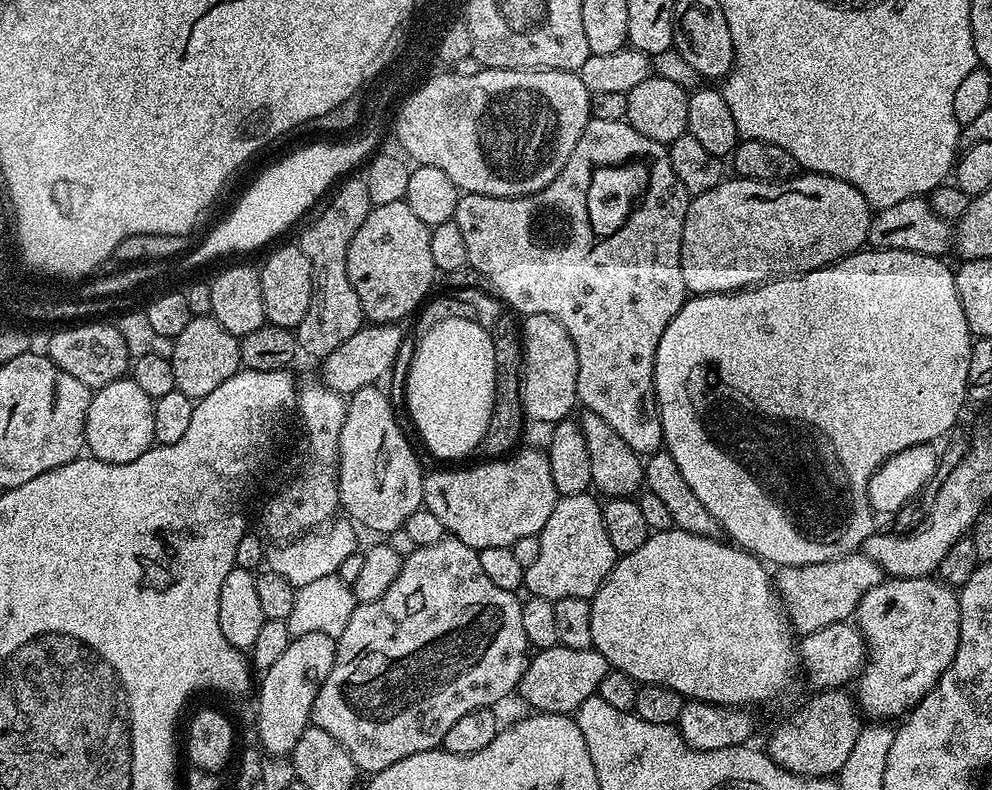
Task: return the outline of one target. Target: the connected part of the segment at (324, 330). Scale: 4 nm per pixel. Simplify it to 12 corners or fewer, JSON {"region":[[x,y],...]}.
{"region":[[347,180],[298,239],[312,297],[299,351],[334,354],[366,323],[346,254],[374,205]]}

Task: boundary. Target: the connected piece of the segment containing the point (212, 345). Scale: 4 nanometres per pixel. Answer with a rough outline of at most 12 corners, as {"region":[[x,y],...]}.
{"region":[[211,315],[174,337],[176,391],[193,402],[241,371],[240,342]]}

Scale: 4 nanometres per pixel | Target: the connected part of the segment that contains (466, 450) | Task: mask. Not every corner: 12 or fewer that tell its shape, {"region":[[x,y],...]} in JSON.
{"region":[[451,316],[419,337],[404,400],[440,460],[475,453],[494,342]]}

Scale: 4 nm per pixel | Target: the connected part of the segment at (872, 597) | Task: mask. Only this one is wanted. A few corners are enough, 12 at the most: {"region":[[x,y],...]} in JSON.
{"region":[[886,578],[854,623],[859,711],[911,712],[950,666],[960,598]]}

